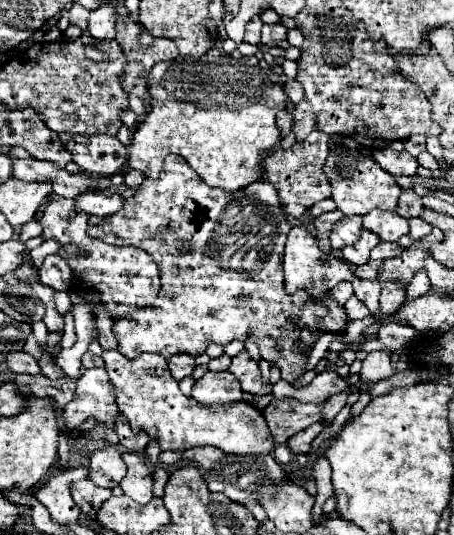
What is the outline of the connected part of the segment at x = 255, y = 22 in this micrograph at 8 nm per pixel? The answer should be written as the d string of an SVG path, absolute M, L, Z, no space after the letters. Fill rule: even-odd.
M259 16L257 18L253 18L249 24L247 24L247 28L245 28L245 42L249 42L249 44L259 44L259 26L261 26L263 22L259 20Z

